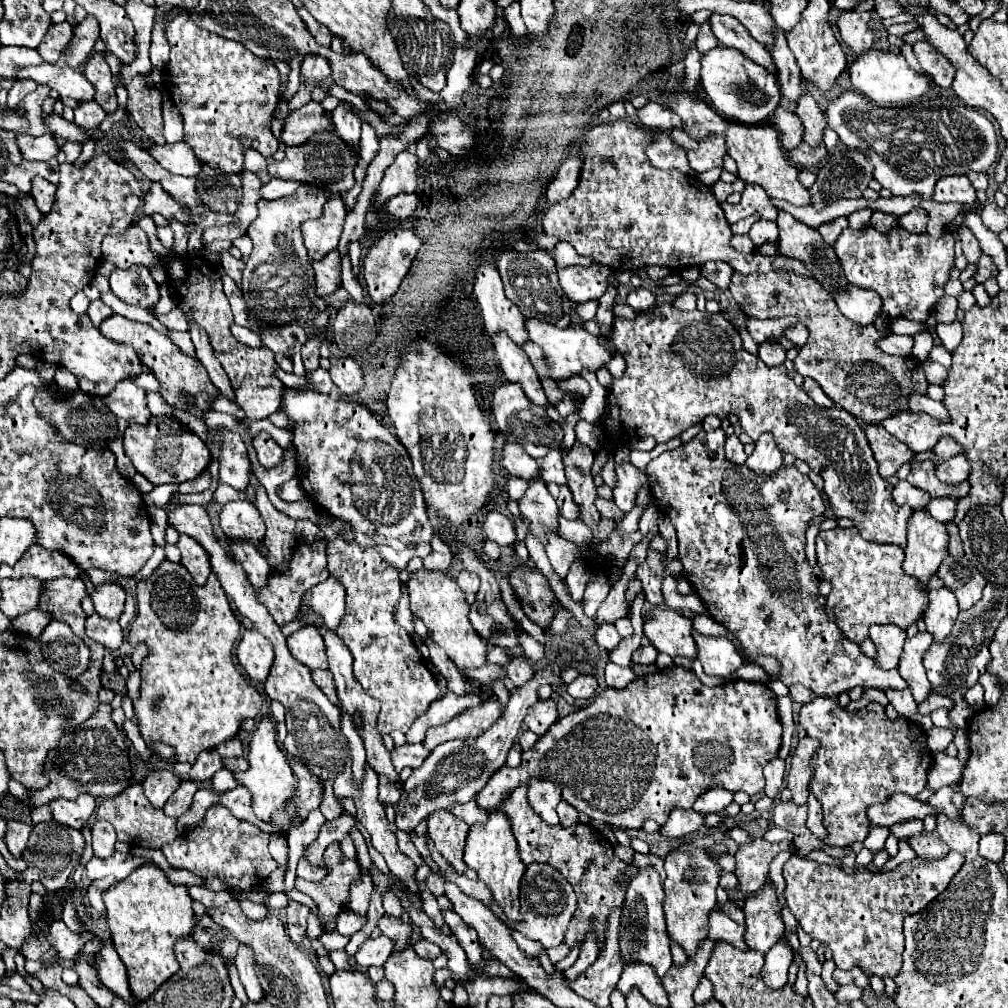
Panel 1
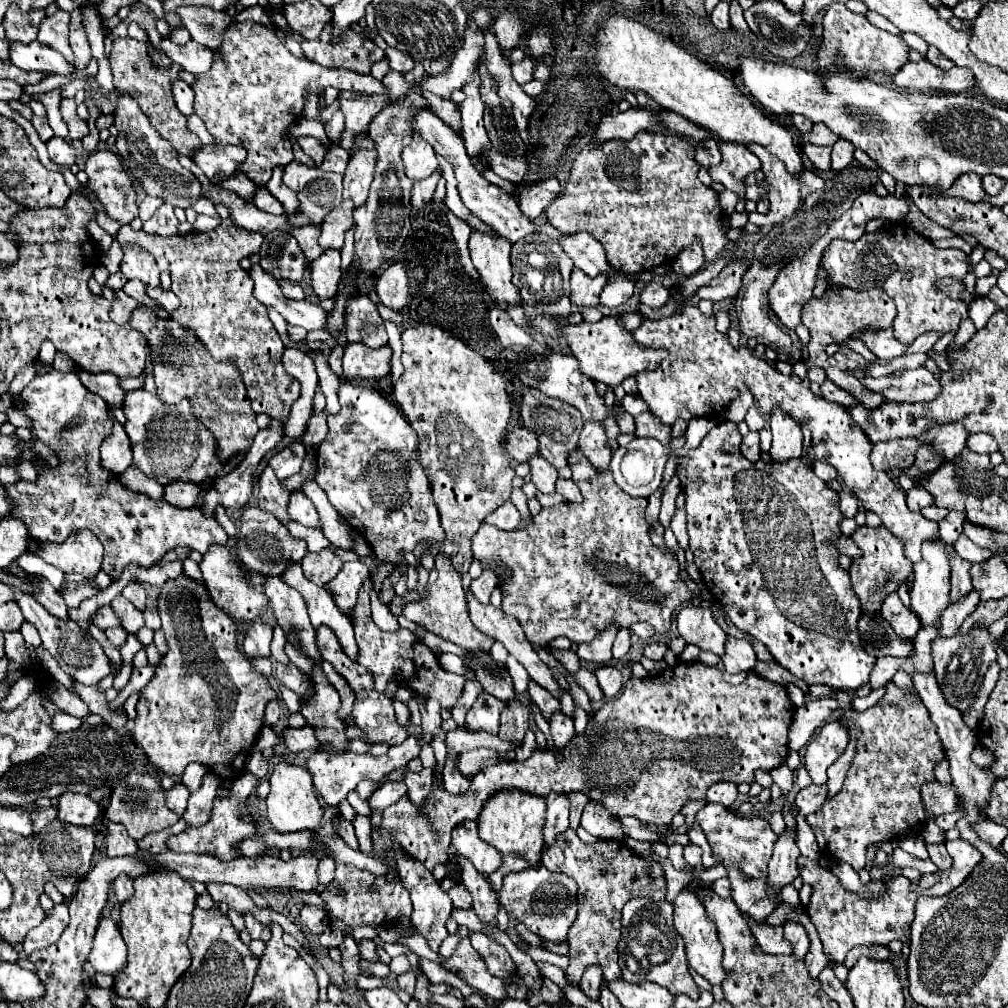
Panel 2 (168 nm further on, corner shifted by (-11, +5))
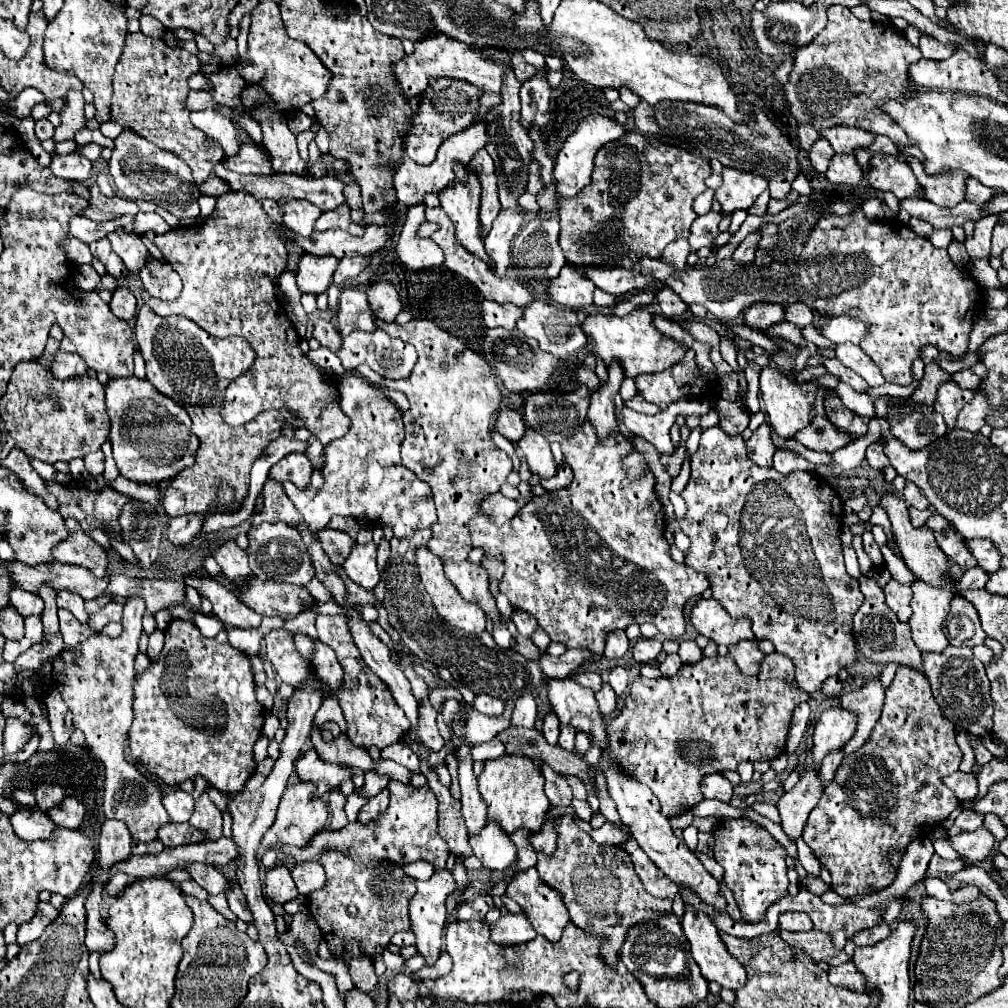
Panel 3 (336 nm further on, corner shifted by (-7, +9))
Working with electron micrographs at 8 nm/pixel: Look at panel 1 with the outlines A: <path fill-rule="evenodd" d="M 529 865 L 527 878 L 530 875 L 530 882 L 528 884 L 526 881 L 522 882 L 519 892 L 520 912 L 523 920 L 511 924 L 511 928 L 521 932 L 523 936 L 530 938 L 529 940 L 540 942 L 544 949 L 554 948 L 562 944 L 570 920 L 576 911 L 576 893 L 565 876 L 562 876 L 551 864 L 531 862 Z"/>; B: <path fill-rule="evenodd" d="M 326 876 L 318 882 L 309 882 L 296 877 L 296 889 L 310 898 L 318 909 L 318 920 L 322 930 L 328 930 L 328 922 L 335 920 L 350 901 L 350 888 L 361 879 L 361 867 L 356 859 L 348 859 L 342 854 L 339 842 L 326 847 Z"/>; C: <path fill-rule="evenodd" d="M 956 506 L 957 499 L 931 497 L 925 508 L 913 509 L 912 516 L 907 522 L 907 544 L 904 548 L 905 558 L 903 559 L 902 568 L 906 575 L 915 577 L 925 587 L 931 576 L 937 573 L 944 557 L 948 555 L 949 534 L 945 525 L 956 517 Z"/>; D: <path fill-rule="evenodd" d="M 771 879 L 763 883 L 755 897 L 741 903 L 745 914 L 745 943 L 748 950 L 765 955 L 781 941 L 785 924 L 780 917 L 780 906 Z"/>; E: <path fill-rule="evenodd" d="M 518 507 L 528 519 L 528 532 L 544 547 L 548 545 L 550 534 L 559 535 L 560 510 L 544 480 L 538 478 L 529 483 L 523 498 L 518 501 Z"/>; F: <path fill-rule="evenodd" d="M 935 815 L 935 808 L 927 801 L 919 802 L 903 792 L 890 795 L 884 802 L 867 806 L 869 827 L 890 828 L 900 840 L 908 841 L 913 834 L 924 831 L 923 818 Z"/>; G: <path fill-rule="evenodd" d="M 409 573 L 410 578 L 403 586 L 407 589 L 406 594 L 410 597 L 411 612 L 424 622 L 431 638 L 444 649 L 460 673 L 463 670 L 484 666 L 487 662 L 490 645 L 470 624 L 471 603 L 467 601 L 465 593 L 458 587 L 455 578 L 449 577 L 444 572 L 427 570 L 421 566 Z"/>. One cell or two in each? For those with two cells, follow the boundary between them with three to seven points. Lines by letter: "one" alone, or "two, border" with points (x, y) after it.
A: one
B: one
C: two, border (925, 506), (926, 510), (944, 525)
D: one
E: one
F: two, border (922, 821), (918, 819), (898, 821), (889, 827)
G: one

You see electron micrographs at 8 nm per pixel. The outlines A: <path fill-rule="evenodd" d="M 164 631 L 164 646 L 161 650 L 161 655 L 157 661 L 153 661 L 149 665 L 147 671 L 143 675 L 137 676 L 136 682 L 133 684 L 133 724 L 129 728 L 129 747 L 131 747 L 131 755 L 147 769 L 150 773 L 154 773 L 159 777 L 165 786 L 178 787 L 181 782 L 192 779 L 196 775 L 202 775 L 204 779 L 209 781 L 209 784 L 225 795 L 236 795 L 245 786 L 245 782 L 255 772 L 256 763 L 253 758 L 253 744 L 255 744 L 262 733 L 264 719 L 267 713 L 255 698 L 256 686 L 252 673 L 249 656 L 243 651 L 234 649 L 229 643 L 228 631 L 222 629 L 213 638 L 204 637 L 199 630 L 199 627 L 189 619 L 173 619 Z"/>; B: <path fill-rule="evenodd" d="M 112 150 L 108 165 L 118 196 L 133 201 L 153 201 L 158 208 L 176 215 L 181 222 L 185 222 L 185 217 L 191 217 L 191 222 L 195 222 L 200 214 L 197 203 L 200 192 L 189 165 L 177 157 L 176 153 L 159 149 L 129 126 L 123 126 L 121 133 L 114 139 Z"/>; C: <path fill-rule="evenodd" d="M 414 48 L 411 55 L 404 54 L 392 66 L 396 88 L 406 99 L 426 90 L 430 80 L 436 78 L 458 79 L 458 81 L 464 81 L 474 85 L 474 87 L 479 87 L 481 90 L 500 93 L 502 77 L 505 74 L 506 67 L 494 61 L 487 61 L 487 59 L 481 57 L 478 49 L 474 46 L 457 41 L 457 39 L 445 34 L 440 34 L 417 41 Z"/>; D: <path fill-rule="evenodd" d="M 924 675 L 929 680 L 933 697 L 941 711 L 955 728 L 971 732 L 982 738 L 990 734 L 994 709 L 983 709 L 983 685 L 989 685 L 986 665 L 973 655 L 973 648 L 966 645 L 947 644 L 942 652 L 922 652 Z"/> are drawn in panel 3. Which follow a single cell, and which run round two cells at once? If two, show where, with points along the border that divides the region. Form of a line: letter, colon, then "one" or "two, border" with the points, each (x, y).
A: one
B: one
C: one
D: one

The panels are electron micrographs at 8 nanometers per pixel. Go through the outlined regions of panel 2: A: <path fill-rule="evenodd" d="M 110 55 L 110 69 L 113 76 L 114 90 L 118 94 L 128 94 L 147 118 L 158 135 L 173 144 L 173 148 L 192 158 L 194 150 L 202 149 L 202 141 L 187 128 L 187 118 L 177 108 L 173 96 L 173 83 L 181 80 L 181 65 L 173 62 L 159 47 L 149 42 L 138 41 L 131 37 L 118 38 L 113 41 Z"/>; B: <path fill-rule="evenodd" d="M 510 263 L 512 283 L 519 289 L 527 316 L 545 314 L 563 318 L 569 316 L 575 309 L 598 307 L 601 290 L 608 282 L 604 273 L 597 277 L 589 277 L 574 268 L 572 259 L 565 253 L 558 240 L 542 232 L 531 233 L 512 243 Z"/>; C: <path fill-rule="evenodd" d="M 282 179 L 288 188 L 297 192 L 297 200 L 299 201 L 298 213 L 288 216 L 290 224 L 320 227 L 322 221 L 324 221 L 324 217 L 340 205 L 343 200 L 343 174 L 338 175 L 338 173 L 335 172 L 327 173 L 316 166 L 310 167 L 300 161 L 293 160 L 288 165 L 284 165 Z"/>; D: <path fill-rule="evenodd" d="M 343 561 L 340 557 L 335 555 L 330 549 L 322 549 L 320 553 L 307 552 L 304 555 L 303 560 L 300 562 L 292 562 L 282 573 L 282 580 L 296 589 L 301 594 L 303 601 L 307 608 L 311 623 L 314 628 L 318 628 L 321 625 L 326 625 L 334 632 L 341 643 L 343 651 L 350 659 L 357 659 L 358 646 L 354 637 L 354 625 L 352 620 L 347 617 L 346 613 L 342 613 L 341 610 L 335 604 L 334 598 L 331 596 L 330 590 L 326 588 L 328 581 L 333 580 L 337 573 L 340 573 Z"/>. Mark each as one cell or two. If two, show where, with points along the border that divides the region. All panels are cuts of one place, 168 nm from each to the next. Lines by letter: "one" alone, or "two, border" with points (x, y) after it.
A: one
B: two, border (574, 268), (569, 276), (569, 298), (575, 308)
C: one
D: two, border (300, 562), (300, 568), (304, 576), (314, 584), (325, 587)

